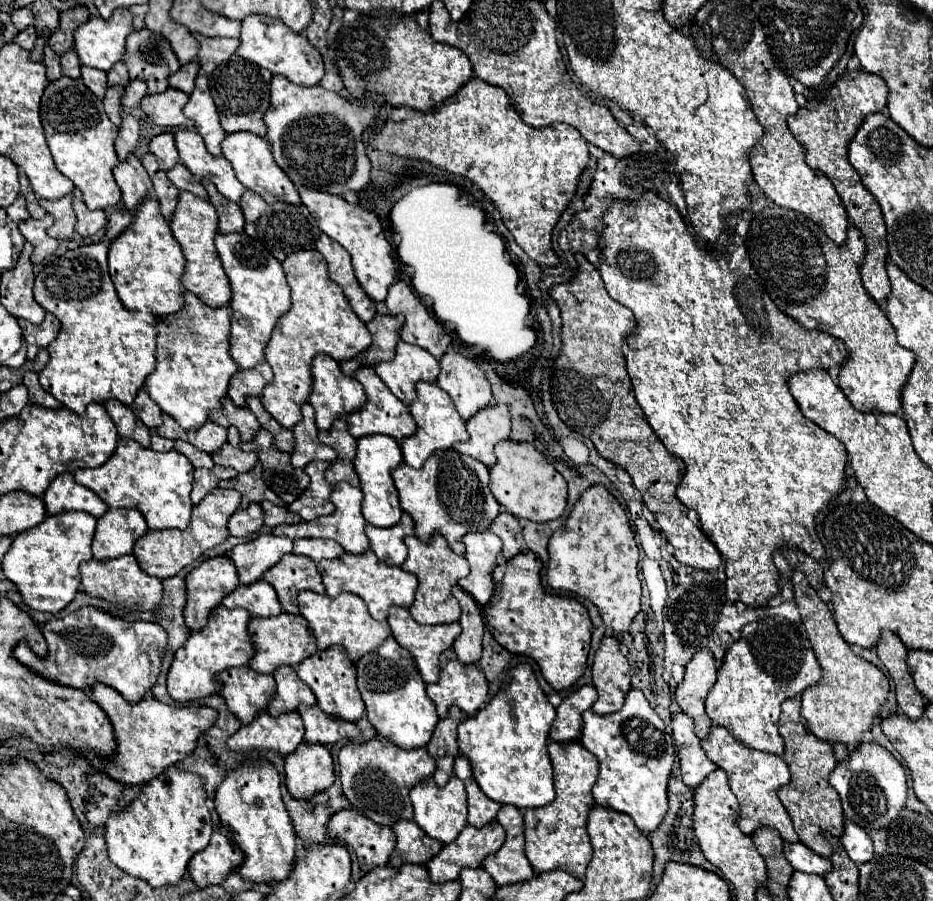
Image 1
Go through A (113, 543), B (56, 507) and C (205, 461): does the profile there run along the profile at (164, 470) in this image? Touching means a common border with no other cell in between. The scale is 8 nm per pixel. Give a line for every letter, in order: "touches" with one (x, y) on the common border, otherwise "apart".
A: touches (133, 508)
B: touches (89, 489)
C: touches (185, 456)

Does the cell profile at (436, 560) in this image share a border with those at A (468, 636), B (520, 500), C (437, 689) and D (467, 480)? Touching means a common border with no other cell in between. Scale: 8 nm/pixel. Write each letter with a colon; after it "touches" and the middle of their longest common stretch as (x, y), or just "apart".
A: touches (456, 601)
B: apart
C: apart
D: touches (443, 538)

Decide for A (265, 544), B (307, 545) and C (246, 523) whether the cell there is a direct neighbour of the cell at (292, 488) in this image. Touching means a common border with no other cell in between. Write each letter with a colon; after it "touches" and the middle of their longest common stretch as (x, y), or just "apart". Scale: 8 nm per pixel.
A: apart
B: apart
C: apart

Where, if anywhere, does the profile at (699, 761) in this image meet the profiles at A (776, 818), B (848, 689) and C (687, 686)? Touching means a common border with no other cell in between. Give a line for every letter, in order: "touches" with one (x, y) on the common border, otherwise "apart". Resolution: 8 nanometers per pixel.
A: touches (707, 755)
B: apart
C: touches (693, 724)

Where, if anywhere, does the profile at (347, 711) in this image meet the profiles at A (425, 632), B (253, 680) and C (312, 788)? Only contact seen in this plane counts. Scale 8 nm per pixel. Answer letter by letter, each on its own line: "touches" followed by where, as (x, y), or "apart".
A: apart
B: apart
C: apart

